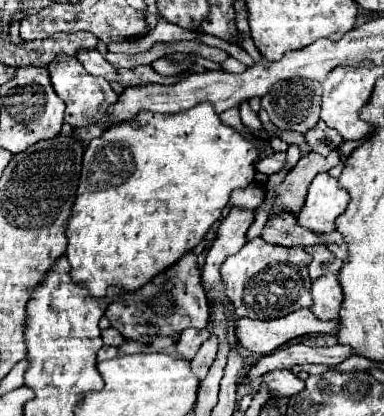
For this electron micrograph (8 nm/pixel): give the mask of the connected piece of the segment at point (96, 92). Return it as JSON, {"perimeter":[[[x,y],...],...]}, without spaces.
{"perimeter":[[[58,56],[58,60],[50,62],[48,72],[50,72],[50,82],[52,82],[54,92],[66,102],[64,122],[70,124],[72,128],[86,128],[86,126],[90,126],[90,120],[86,120],[84,110],[88,110],[88,108],[106,110],[108,106],[112,106],[118,100],[118,94],[110,88],[110,84],[106,80],[102,80],[102,78],[90,76],[84,70],[84,66],[74,56]]]}

